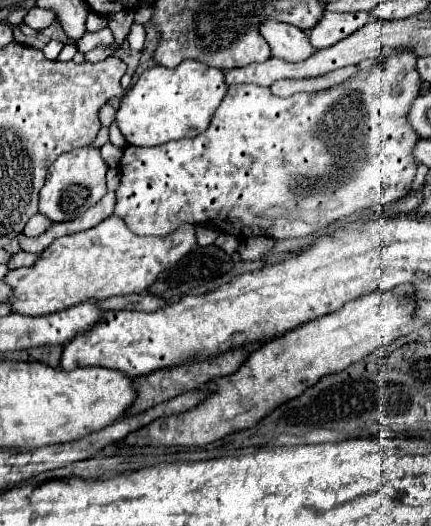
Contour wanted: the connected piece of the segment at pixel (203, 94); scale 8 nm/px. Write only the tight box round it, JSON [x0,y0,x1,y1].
[115,59,227,147]

